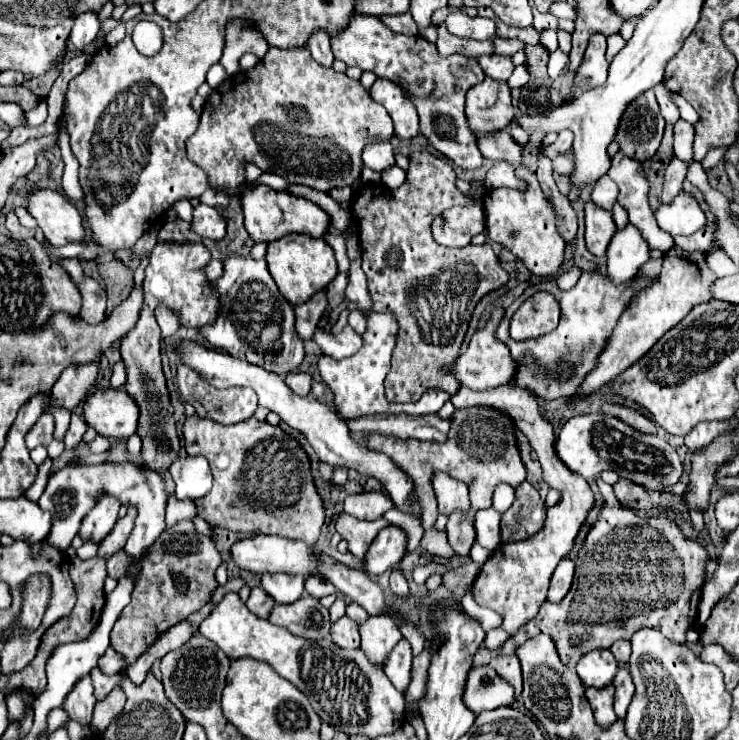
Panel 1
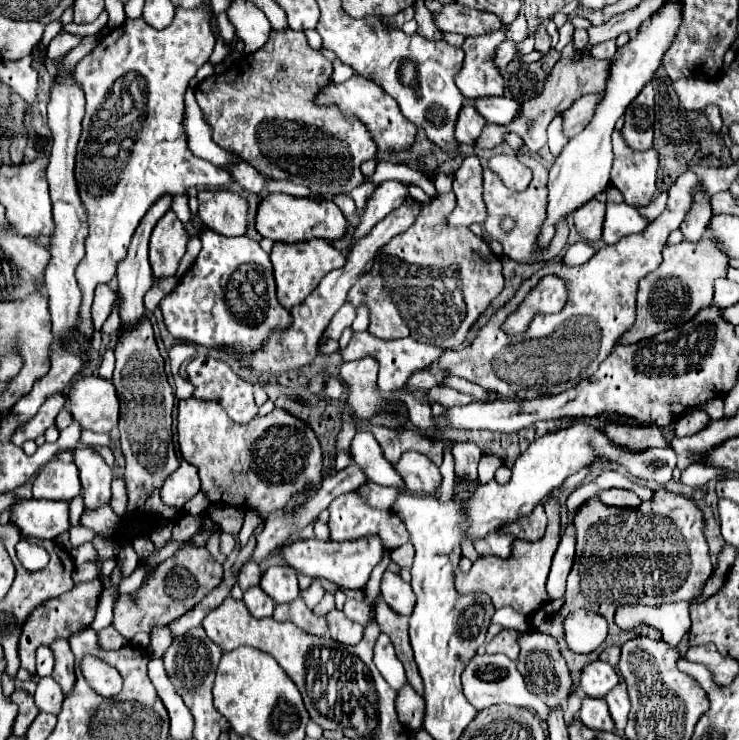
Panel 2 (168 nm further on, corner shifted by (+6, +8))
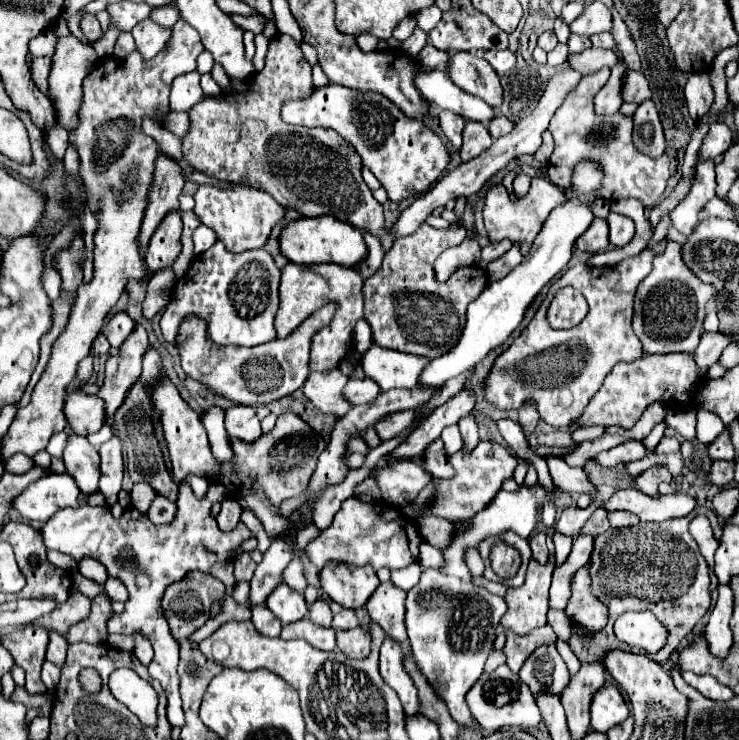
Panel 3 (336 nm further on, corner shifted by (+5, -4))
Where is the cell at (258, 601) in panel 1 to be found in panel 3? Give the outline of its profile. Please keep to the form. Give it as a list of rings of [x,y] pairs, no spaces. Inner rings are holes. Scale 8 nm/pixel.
[[[265,604],[255,606],[251,612],[253,612],[253,618],[251,618],[251,620],[253,620],[255,628],[257,628],[263,636],[277,638],[277,636],[281,634],[283,624],[279,622],[279,618],[275,618],[275,614],[273,614]]]

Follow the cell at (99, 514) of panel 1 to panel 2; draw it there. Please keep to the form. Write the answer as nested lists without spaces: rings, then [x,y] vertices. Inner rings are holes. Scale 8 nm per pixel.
[[[88,446],[74,450],[74,462],[80,470],[82,498],[86,510],[98,510],[110,502],[110,466]]]

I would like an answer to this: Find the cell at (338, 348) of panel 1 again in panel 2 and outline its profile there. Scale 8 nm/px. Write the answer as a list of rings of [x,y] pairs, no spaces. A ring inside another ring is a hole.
[[[354,332],[350,344],[346,348],[338,350],[340,356],[344,360],[356,360],[362,356],[376,356],[380,362],[380,372],[378,372],[378,388],[382,392],[392,392],[396,388],[402,388],[406,384],[406,380],[414,374],[420,372],[422,368],[430,368],[430,364],[434,364],[434,360],[438,360],[438,356],[442,356],[442,348],[432,348],[428,344],[420,344],[416,340],[410,338],[402,338],[402,340],[380,340],[376,336],[372,336],[370,332]]]

